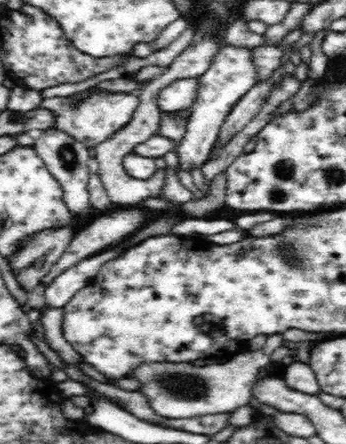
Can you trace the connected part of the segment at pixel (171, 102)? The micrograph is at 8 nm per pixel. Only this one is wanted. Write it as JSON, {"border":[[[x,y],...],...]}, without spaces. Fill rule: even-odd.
{"border":[[[198,77],[174,80],[159,91],[159,98],[157,98],[159,111],[175,113],[179,110],[191,109],[196,100],[198,86]]]}

